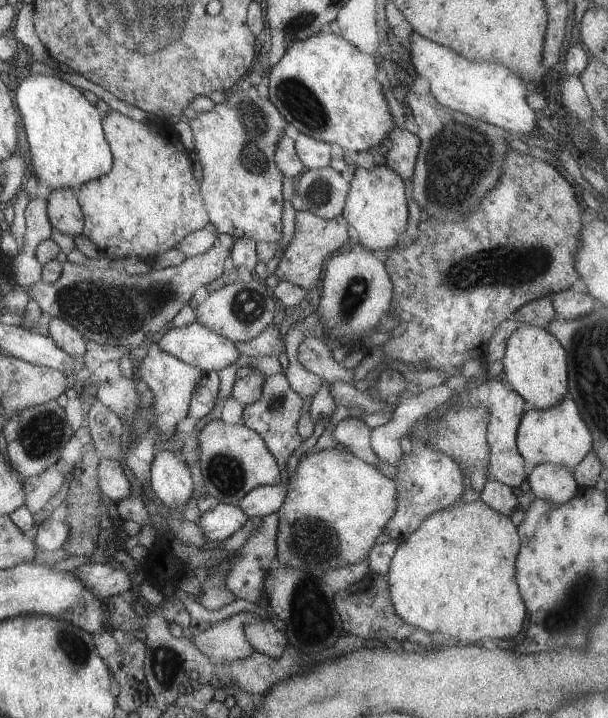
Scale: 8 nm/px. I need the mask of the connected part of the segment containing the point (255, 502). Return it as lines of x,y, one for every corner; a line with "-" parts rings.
286,476
277,485
259,485
253,488
240,502
239,507
248,517
269,515
276,512
287,495

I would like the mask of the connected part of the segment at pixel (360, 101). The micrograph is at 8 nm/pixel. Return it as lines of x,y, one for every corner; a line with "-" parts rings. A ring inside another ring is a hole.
320,32
307,39
293,42
286,49
284,56
272,64
270,76
266,81
266,95
298,132
331,145
336,143
352,157
356,152
378,148
395,127
390,108
382,93
382,86
376,80
378,65
378,58
362,52
340,35

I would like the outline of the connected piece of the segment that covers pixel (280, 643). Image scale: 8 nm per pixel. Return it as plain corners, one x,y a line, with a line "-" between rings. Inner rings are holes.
262,614
254,623
245,626
245,633
255,651
275,659
283,655
287,645
286,634

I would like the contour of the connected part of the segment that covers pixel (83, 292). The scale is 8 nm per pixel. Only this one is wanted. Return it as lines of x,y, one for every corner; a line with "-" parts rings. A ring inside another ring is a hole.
219,233
214,244
206,252
186,257
178,266
161,270
152,268
151,271
143,275
127,274
117,263
105,263
102,268
94,269
66,261
58,280
53,283
45,283
40,280
28,291
25,290
25,293
28,293
39,304
45,319
57,318
66,321
72,328
82,333
86,342
94,340
100,345
126,346
134,350
140,348
144,340
158,332
160,328
164,328
182,311
201,286
207,286
225,271
224,262
231,255
234,241
233,236

